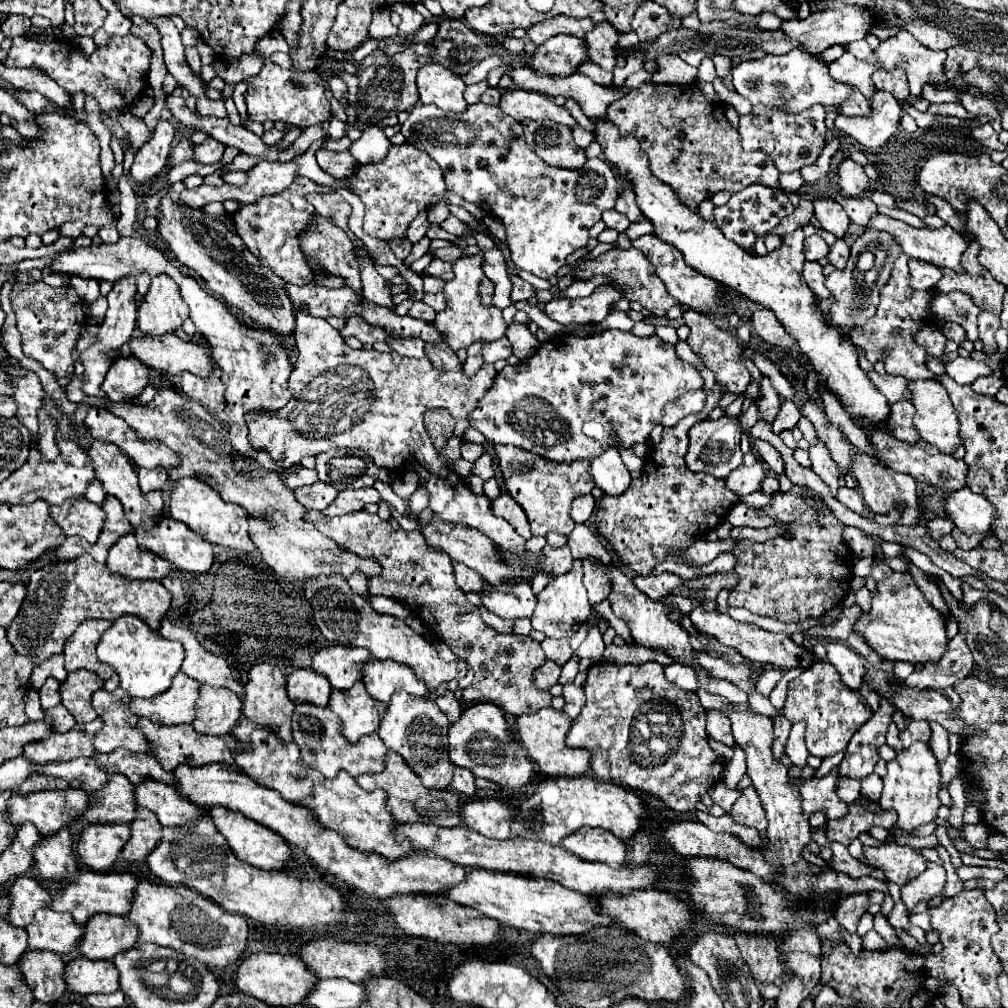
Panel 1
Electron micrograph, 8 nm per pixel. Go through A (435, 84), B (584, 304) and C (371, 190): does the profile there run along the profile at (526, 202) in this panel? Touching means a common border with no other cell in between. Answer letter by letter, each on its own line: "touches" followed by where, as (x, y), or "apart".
A: touches (442, 110)
B: apart
C: touches (432, 158)

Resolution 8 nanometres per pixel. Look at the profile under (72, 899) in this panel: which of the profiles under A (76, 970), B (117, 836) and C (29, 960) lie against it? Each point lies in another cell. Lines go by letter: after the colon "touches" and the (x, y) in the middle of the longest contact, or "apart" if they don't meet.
A: apart
B: touches (97, 871)
C: apart

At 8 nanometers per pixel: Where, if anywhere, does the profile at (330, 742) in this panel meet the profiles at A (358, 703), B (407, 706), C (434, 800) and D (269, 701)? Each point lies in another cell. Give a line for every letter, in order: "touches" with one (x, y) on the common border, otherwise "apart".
A: touches (340, 728)
B: touches (382, 741)
C: touches (375, 772)
D: touches (290, 723)

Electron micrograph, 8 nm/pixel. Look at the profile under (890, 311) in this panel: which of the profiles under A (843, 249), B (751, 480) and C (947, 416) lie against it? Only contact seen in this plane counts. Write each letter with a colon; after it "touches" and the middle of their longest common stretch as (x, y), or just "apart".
A: apart
B: apart
C: touches (919, 379)

